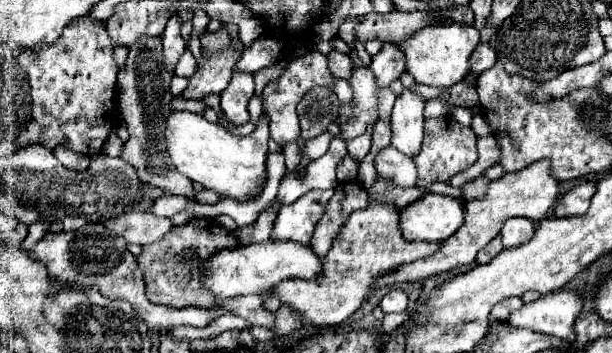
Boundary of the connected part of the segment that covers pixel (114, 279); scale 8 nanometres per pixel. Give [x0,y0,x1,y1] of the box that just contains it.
[31,225,275,331]

